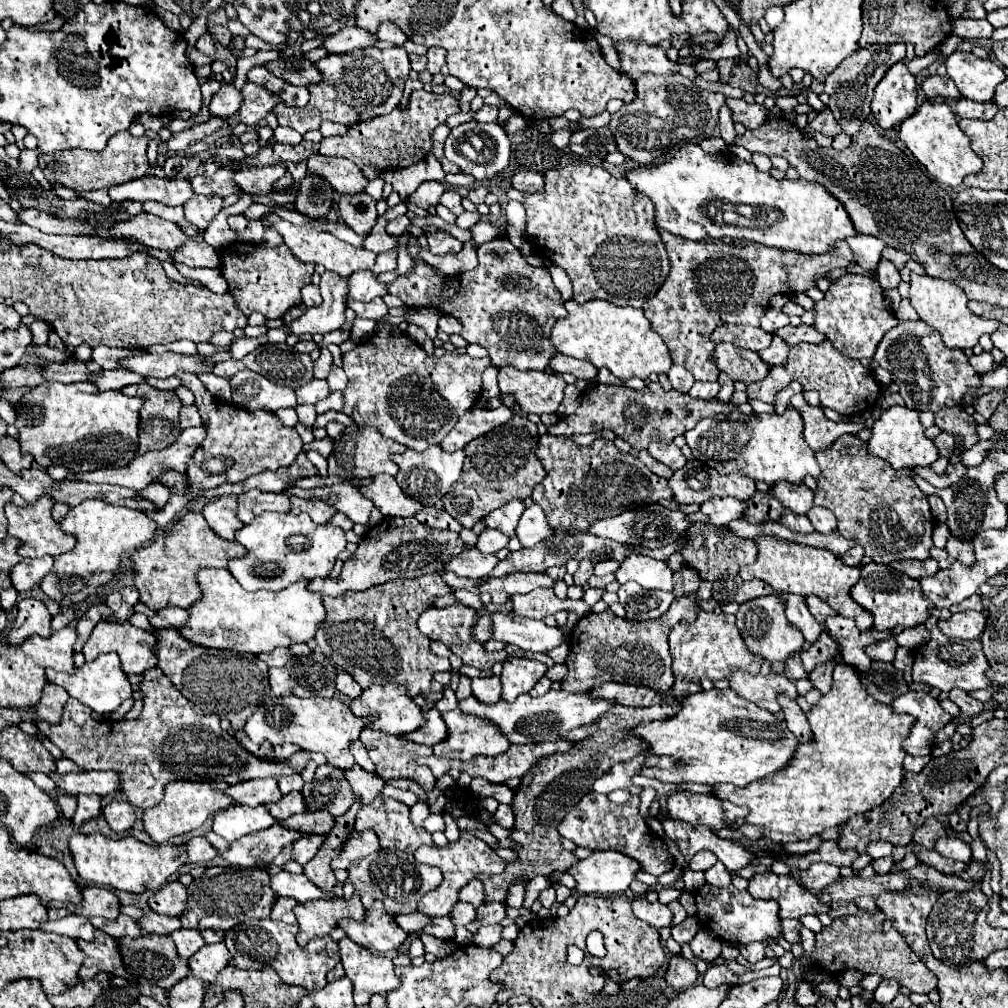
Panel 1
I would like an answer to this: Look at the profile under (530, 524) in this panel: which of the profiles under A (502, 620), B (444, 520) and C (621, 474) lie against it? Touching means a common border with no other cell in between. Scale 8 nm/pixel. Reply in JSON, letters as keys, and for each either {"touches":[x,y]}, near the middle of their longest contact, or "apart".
{"A":"apart","B":"apart","C":{"touches":[544,514]}}

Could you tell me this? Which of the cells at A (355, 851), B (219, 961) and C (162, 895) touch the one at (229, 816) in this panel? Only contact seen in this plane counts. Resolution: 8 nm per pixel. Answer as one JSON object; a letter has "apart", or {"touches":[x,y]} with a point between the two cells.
{"A":"apart","B":"apart","C":"apart"}

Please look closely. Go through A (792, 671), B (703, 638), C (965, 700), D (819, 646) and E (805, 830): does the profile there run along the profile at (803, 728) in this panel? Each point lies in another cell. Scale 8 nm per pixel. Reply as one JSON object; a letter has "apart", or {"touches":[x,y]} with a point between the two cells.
{"A":"apart","B":"apart","C":"apart","D":"apart","E":{"touches":[811,731]}}

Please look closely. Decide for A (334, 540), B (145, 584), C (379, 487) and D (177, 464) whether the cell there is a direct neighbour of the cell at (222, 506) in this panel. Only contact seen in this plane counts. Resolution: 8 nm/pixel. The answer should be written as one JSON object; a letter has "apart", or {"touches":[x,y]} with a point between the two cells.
{"A":{"touches":[237,531]},"B":{"touches":[213,529]},"C":"apart","D":"apart"}

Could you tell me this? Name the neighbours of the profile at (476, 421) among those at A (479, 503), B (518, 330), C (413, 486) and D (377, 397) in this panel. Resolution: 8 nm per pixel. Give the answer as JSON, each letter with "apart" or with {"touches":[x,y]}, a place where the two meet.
{"A":{"touches":[489,431]},"B":"apart","C":{"touches":[449,451]},"D":{"touches":[457,422]}}

